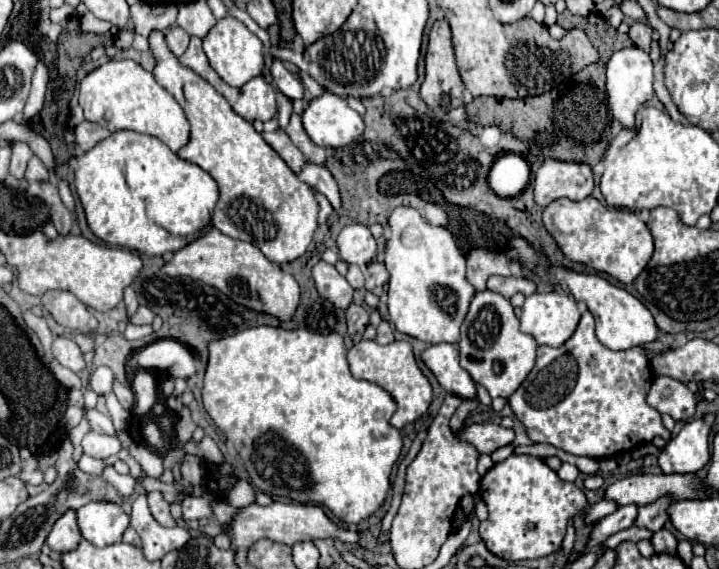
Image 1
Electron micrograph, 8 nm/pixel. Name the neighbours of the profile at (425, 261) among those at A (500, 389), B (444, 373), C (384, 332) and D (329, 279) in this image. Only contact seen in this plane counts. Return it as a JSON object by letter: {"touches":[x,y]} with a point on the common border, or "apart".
{"A":{"touches":[464,317]},"B":{"touches":[443,342]},"C":{"touches":[393,326]},"D":"apart"}

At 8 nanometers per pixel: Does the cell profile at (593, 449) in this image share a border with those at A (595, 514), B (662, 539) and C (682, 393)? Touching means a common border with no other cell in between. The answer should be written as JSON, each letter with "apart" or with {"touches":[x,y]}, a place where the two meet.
{"A":"apart","B":"apart","C":{"touches":[646,399]}}

